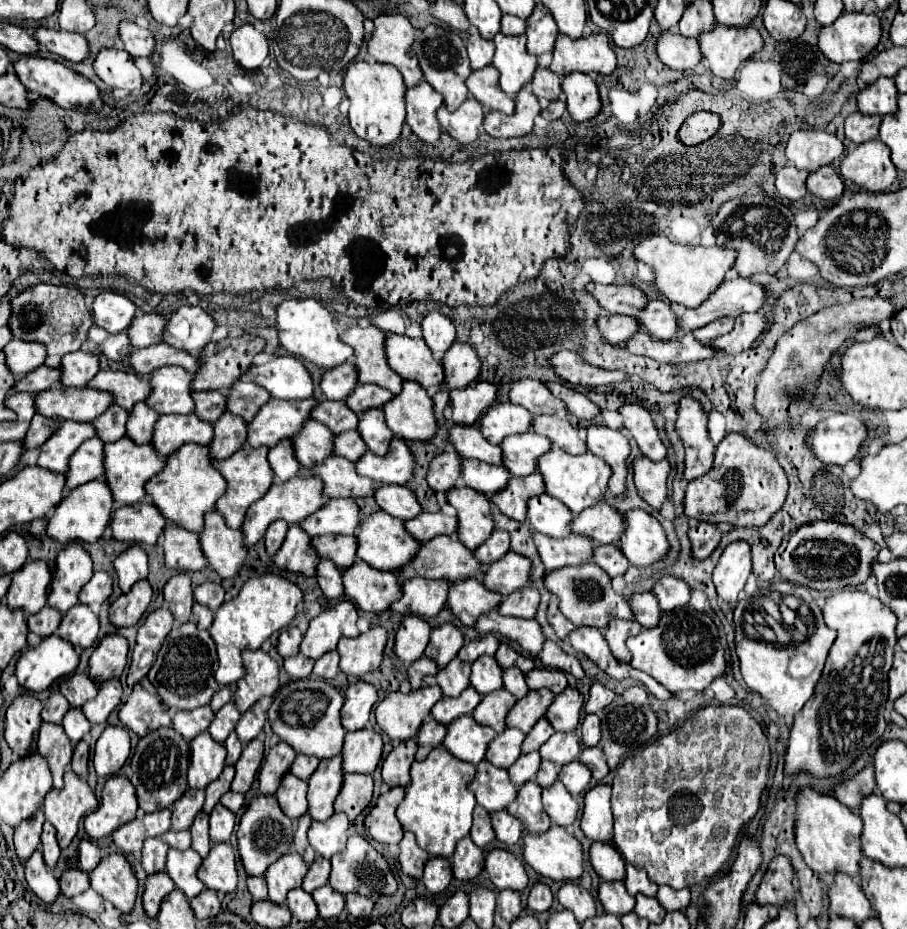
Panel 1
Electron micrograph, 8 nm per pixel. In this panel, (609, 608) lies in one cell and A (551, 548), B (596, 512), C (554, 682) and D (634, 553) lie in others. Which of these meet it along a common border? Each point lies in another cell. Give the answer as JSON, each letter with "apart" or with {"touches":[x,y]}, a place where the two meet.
{"A":{"touches":[570,565]},"B":"apart","C":"apart","D":"apart"}

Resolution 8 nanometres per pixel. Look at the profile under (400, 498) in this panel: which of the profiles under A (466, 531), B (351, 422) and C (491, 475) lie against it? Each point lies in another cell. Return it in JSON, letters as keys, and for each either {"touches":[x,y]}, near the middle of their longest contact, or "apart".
{"A":"apart","B":"apart","C":"apart"}

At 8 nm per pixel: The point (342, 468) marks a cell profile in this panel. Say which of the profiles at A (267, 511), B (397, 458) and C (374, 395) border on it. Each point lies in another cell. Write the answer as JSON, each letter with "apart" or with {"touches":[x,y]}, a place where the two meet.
{"A":{"touches":[322,483]},"B":{"touches":[364,475]},"C":"apart"}

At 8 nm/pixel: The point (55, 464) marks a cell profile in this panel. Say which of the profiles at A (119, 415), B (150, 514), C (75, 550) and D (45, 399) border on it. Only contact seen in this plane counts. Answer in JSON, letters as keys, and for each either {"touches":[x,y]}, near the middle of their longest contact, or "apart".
{"A":{"touches":[94,429]},"B":"apart","C":"apart","D":{"touches":[76,421]}}

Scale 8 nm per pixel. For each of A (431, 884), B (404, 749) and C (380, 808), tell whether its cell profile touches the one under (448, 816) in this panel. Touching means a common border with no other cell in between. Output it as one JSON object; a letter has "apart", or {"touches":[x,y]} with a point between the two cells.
{"A":{"touches":[440,855]},"B":{"touches":[409,773]},"C":{"touches":[396,810]}}

